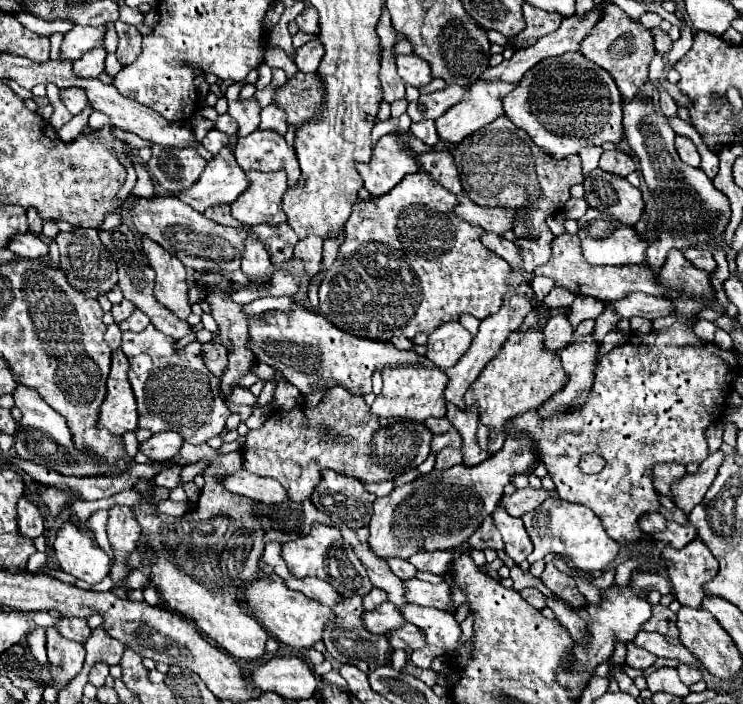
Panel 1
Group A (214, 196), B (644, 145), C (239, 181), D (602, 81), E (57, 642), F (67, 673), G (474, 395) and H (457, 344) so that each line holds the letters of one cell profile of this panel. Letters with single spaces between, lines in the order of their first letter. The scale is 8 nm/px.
A C
B
D
E F
G
H

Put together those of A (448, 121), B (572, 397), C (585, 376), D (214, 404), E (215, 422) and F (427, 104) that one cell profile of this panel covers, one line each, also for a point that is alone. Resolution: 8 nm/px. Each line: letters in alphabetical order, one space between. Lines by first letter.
A
B C
D E
F

